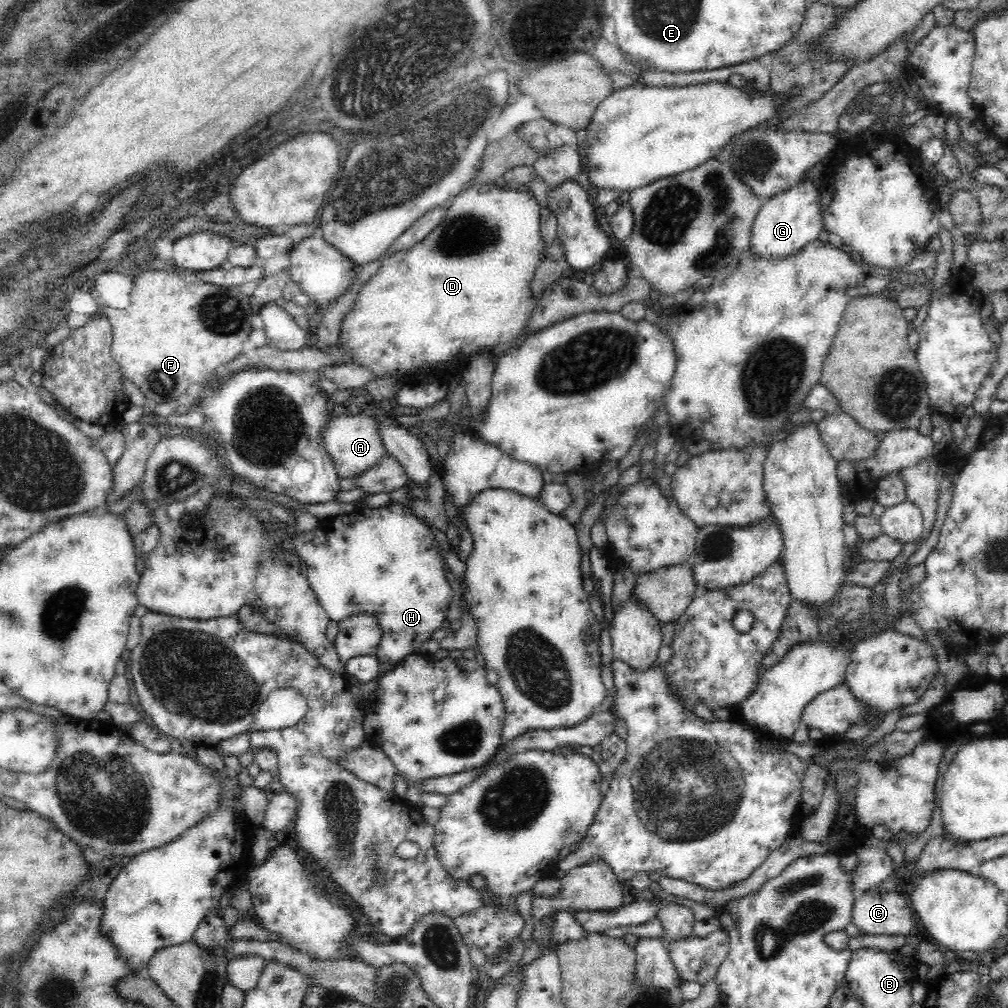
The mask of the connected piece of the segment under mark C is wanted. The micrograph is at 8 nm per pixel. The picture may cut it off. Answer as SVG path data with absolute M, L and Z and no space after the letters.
M899 891L859 892L851 904L851 922L865 934L907 936L912 930L912 911L907 896Z

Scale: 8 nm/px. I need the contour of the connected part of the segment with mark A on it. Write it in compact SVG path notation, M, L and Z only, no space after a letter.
M352 415L332 418L332 422L329 420L325 422L323 428L317 433L317 437L326 454L330 455L338 476L343 479L357 479L359 476L352 476L352 474L366 472L387 454L380 433L378 433L378 421L372 416Z

